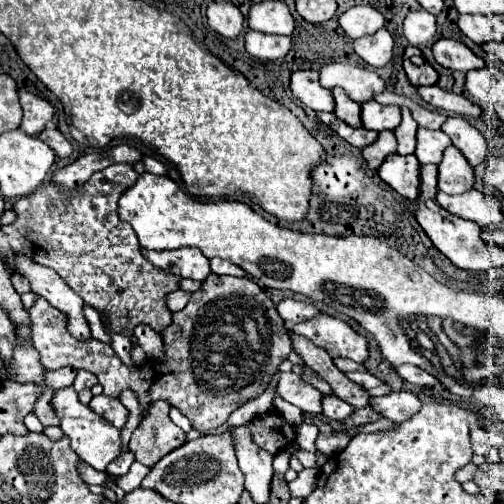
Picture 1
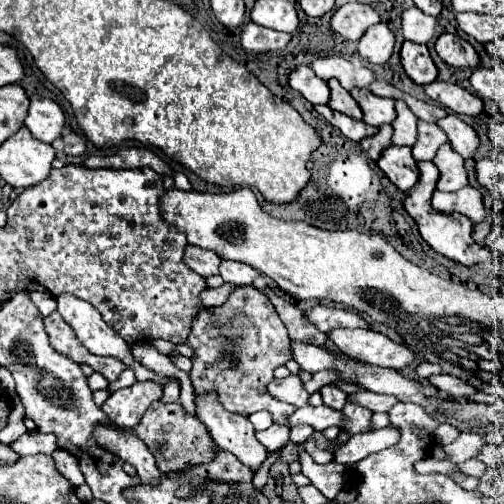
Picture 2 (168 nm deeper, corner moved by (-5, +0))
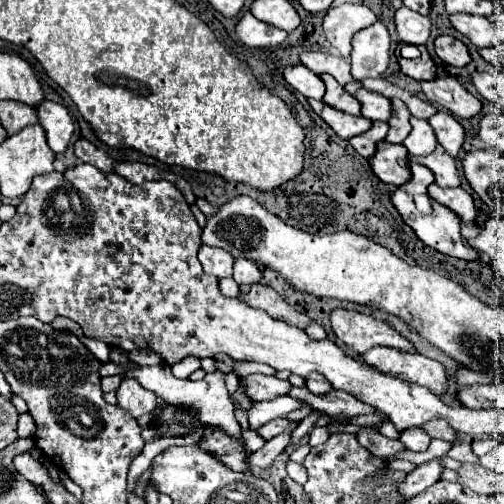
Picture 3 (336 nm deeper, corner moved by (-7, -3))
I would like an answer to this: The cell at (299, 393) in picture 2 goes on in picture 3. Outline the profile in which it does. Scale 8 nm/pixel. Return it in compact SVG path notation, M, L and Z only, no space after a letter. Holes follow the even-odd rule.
M251 373L247 377L239 377L239 387L253 401L269 401L277 395L285 395L289 391L289 381L279 381L277 377L269 377L263 373Z

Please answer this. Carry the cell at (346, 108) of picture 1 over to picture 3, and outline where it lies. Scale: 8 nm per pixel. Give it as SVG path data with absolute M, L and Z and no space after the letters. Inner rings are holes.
M321 73L321 79L323 79L325 87L327 87L325 97L323 97L323 101L325 101L327 105L331 105L333 109L345 111L345 113L349 113L349 115L359 115L359 113L361 113L359 101L357 101L353 95L349 95L349 93L343 89L343 85L339 85L339 83L337 83L331 75L327 75L327 73Z

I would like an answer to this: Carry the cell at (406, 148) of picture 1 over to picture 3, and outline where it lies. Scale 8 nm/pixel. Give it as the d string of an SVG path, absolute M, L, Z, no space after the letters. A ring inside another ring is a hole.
M391 99L391 107L393 107L393 113L391 113L391 119L387 121L389 123L389 133L387 133L385 141L387 143L403 143L403 139L411 131L411 123L409 123L411 113L403 105L403 101L399 101L399 99Z

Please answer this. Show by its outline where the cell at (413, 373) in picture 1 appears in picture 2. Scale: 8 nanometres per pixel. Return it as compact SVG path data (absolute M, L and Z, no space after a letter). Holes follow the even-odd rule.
M449 374L429 376L427 380L429 380L443 396L447 396L447 398L457 398L457 400L461 400L461 398L467 398L467 396L471 396L471 394L477 392L477 390L475 390L473 386L469 386L467 382L463 382L463 380L459 380L459 378L453 378L453 376L449 376Z

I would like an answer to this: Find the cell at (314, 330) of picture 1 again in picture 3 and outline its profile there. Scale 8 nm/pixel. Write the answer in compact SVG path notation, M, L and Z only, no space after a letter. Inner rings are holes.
M373 347L369 353L363 355L363 359L393 377L401 377L403 381L417 383L421 387L427 387L431 393L441 397L447 391L447 371L441 363L427 359L419 353L405 353L389 347Z

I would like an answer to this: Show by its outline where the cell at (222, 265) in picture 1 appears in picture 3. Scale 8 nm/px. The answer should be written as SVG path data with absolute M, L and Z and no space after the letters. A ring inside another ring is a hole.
M239 257L235 259L235 273L233 273L233 279L239 283L239 285L253 285L253 283L259 283L263 277L259 265L247 257Z

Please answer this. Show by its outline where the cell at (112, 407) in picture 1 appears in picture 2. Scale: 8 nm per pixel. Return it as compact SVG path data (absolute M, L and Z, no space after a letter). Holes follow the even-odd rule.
M135 382L129 388L121 388L113 392L101 410L107 418L121 428L135 428L149 404L163 396L163 388L155 382Z

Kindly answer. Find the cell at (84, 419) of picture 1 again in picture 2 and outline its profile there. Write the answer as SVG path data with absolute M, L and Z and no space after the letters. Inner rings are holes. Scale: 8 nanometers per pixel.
M95 426L93 440L103 450L109 450L111 454L117 454L121 460L135 466L139 478L143 484L157 484L161 480L161 472L155 466L155 458L151 456L145 442L141 442L133 430L121 430L113 426Z

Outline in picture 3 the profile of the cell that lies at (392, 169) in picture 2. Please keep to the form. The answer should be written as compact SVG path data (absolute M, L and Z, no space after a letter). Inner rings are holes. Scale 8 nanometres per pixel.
M381 141L377 145L377 151L373 157L369 157L369 165L373 173L389 185L403 185L409 179L409 161L407 161L407 149L403 145L393 145L387 141Z

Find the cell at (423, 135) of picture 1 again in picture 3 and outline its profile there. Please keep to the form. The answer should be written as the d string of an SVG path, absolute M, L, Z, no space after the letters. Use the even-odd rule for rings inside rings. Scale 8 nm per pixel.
M411 117L411 125L413 125L411 133L403 141L407 151L411 155L429 155L429 153L433 153L433 149L437 147L437 141L435 141L435 133L433 133L431 125L425 119L415 119L415 117Z

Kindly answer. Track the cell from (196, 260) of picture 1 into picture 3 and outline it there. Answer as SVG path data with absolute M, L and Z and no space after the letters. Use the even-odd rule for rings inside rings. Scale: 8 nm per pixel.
M203 245L199 249L199 261L203 265L203 271L213 275L213 277L219 277L219 279L221 277L233 277L235 259L225 249Z

